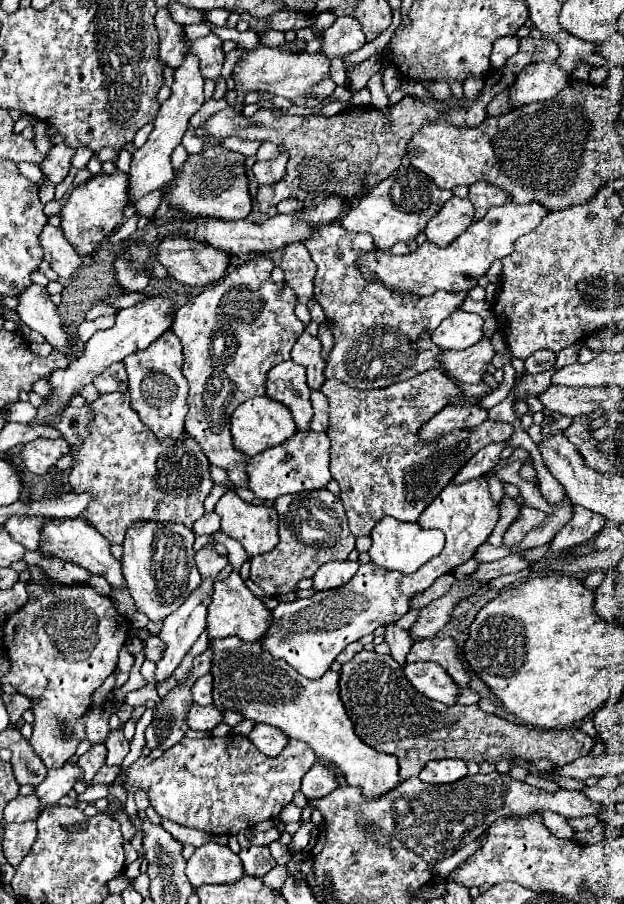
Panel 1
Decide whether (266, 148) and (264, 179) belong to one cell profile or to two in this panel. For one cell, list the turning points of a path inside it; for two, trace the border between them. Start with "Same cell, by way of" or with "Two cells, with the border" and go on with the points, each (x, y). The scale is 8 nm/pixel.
Two cells, with the border (258, 161), (269, 161), (269, 159), (275, 159), (275, 157), (277, 157), (277, 155), (281, 153), (280, 146)

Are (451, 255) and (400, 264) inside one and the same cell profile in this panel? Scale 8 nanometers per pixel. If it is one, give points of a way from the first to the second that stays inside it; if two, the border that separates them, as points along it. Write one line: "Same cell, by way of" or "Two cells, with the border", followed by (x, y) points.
Same cell, by way of (427, 255)

